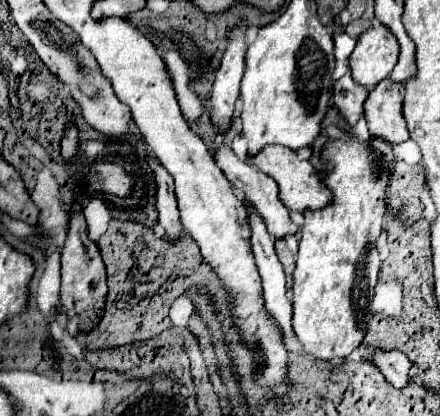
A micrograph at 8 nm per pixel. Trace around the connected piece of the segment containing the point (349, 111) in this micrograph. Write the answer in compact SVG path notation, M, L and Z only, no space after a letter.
M350 74L334 82L334 106L340 110L348 126L354 126L364 116L364 100L368 90L358 86Z

